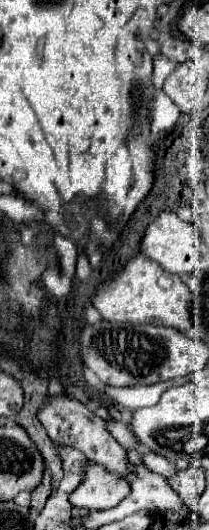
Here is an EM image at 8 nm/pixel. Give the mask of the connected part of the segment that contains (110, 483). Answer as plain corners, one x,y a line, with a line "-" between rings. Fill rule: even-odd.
99,464
87,466
87,476
81,486
69,496
69,502
75,508
85,510
111,510
131,492
131,486
121,476
107,472

